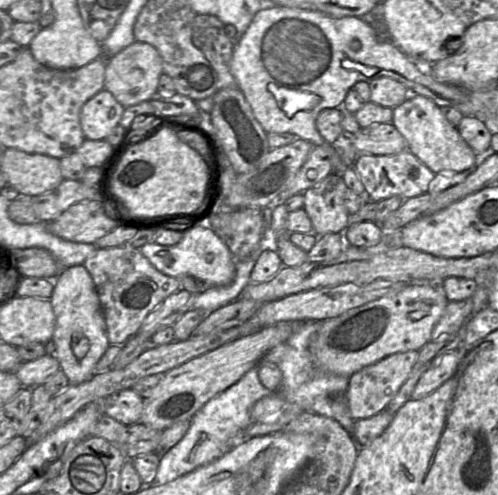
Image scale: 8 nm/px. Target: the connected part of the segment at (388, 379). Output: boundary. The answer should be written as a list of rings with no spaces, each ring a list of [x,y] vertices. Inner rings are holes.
[[[410,350],[389,355],[348,377],[348,386],[344,392],[348,409],[354,420],[369,418],[385,410],[402,384],[408,378],[418,359],[418,351]]]

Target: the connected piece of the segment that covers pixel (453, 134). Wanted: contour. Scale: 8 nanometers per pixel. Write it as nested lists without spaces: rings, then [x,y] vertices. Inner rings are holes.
[[[410,94],[403,103],[394,107],[392,124],[405,138],[407,149],[435,174],[471,171],[480,160],[461,137],[457,126],[444,116],[441,107],[426,96]]]

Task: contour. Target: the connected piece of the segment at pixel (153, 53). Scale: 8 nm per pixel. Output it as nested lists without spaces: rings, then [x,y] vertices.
[[[134,42],[105,62],[104,89],[127,108],[149,101],[157,92],[162,73],[162,59],[158,51],[150,44]]]

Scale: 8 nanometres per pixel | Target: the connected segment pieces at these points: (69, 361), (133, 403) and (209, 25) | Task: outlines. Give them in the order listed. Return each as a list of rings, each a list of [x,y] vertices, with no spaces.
[[[83,264],[59,272],[54,279],[54,290],[50,301],[56,317],[52,337],[53,355],[59,361],[69,384],[84,383],[93,377],[93,369],[110,343],[96,285]]]
[[[132,388],[114,392],[103,399],[104,414],[129,426],[140,423],[144,399]]]
[[[196,15],[192,42],[205,55],[218,76],[218,90],[238,88],[231,72],[234,45],[224,30],[225,25],[213,15]]]

